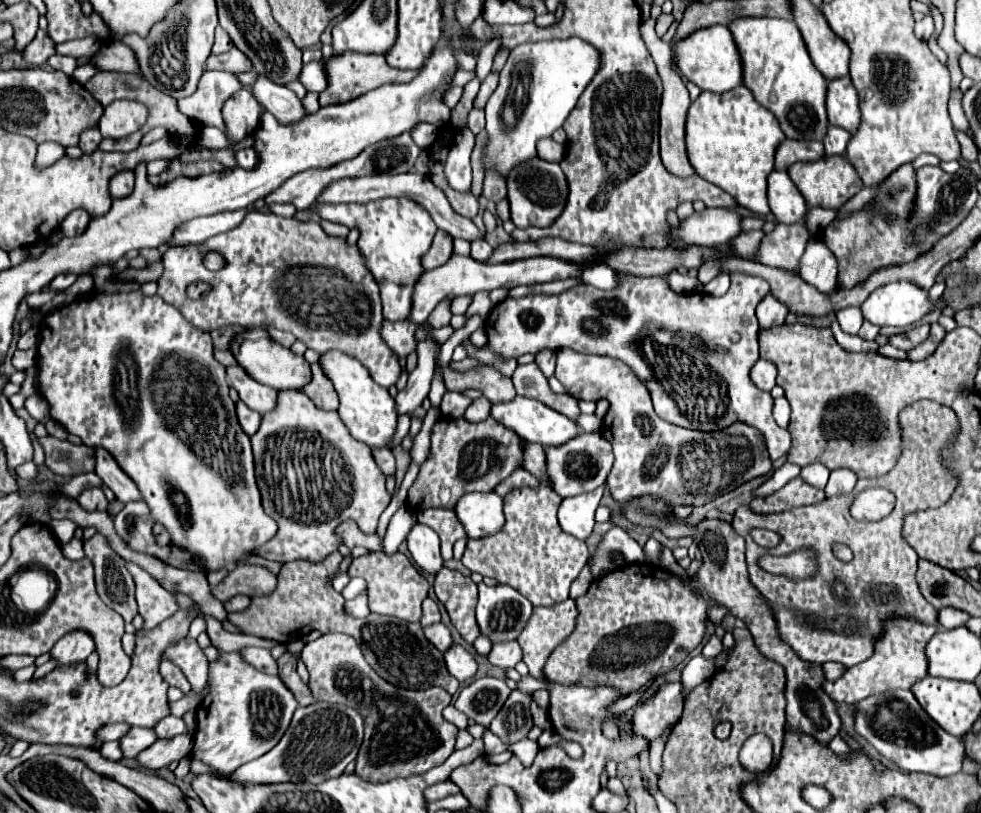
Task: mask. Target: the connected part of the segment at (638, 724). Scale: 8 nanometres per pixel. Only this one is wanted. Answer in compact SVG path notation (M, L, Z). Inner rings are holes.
M668 683L658 689L658 693L642 703L634 717L634 733L654 741L664 735L668 727L680 721L684 709L682 683Z

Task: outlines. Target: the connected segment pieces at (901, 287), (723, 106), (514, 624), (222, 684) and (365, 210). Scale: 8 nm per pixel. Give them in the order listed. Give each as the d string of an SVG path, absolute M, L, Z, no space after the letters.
M894 281L870 293L860 309L862 315L874 325L908 327L920 321L924 315L944 307L948 307L946 299L928 301L926 289L918 289L918 285L910 281Z
M744 85L726 93L702 91L686 115L686 149L694 171L730 193L738 205L758 215L770 213L766 179L774 169L776 147L784 139L776 117L764 109Z
M480 583L478 593L480 593L480 597L478 597L478 607L476 607L476 621L478 621L480 633L484 637L488 637L492 643L516 641L518 633L522 633L522 629L526 627L526 623L532 615L532 603L508 585L486 587L484 583Z
M238 651L220 653L220 659L210 663L210 681L212 691L206 701L212 703L206 709L204 723L200 719L196 729L192 757L228 773L270 751L288 729L298 703L280 677L266 675L244 663Z
M382 197L368 203L338 203L318 205L314 209L322 219L358 229L358 249L364 257L364 265L376 279L382 299L382 315L388 321L404 321L412 309L412 293L418 277L424 273L422 257L428 253L432 239L438 231L434 219L422 205L408 197Z

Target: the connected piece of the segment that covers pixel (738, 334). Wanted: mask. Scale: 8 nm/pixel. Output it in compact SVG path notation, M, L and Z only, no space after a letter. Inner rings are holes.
M620 273L618 275L618 285L612 289L612 291L602 291L602 289L596 289L592 285L586 285L582 281L578 281L572 289L566 289L558 295L526 295L526 297L520 297L520 299L504 299L502 303L498 303L488 321L486 321L486 335L488 335L488 347L492 351L496 351L498 355L502 357L520 357L524 353L540 353L542 349L562 349L562 347L570 347L578 353L592 353L592 355L606 355L606 357L614 357L622 363L626 363L636 377L640 377L640 381L646 385L646 389L650 391L652 395L652 403L654 403L654 411L668 423L672 425L678 425L678 427L686 427L686 429L698 429L698 431L718 431L718 429L724 429L728 425L732 425L734 421L742 421L742 423L748 423L752 427L756 427L758 431L762 431L764 439L766 439L766 447L768 447L768 453L770 453L770 459L776 461L784 455L788 455L790 451L790 433L788 429L780 429L772 417L772 405L774 405L774 399L770 393L766 391L760 391L752 381L750 381L750 369L752 365L758 361L758 319L754 315L754 309L756 305L762 301L762 297L768 293L768 281L764 281L762 277L754 277L754 275L746 275L746 273L730 273L730 288L726 295L722 297L712 297L712 295L680 295L676 291L670 289L668 281L664 275L660 277L636 277L636 275L628 275L628 273Z

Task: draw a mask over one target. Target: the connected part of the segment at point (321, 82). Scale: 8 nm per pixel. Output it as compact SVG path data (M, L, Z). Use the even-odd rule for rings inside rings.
M314 61L314 63L304 65L298 81L306 87L306 91L316 91L316 93L320 93L322 89L326 89L328 81L326 81L324 63L322 63L322 61Z

